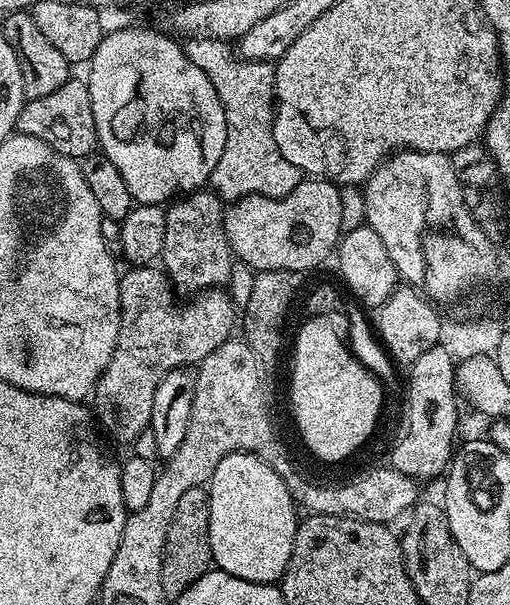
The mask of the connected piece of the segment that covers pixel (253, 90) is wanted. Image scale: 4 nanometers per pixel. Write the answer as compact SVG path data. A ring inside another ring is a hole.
M188 38L184 49L188 60L212 80L212 88L216 88L216 96L220 96L220 104L224 108L226 121L226 139L224 152L210 173L209 189L227 203L236 202L249 194L259 194L269 198L283 198L304 180L301 170L297 170L276 148L274 139L274 66L268 62L248 62L236 53L235 47L229 42L221 42L218 38Z

